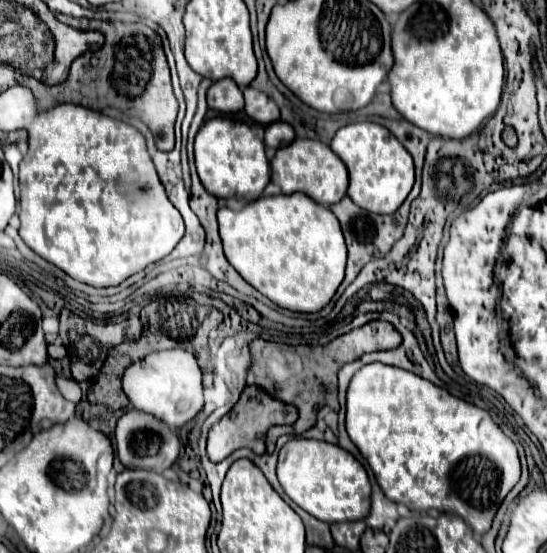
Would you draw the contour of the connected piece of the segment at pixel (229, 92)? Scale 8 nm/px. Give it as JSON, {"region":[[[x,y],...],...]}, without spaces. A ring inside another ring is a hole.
{"region":[[[220,79],[208,89],[208,107],[220,113],[236,113],[244,107],[244,97],[232,79]]]}

